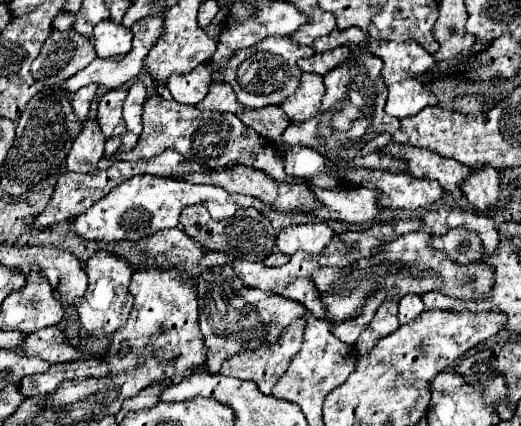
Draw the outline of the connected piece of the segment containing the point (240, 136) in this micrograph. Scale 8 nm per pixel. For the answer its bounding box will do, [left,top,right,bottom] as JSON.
[97,95,305,183]

